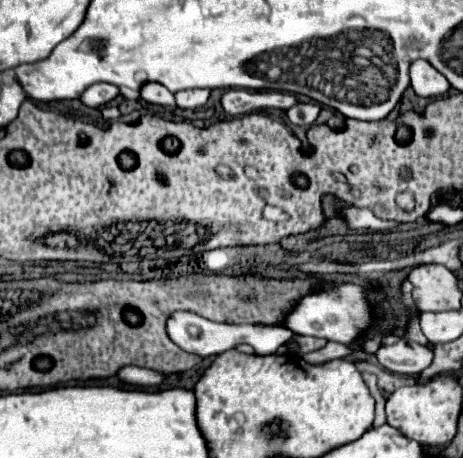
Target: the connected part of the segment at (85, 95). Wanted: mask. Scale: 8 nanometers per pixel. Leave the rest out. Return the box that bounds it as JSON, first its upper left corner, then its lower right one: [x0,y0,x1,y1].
[80,82,118,108]

